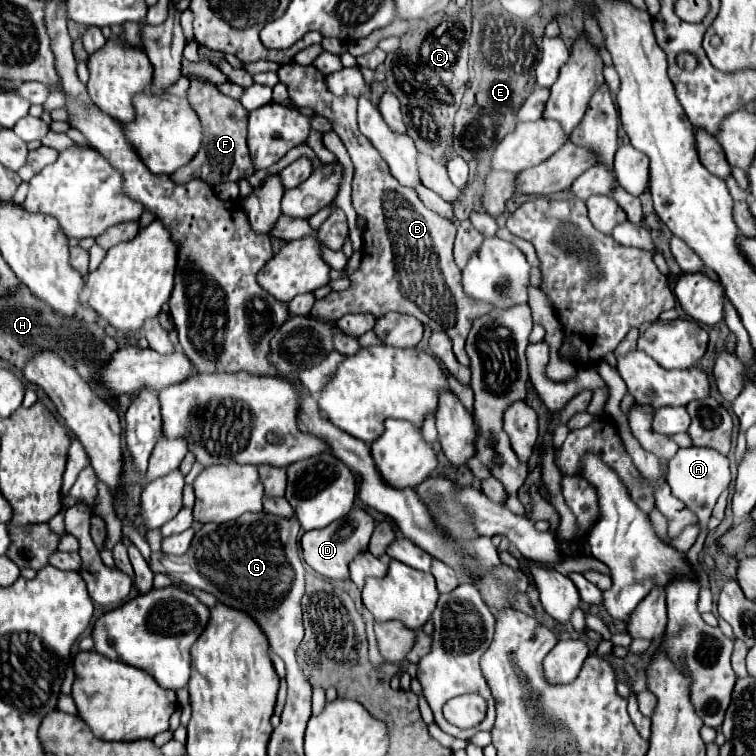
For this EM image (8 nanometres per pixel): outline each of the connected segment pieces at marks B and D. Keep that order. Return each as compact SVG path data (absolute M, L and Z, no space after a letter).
M295 62L283 64L279 80L287 86L289 98L299 108L313 108L333 124L333 132L343 140L353 166L353 208L367 220L363 230L363 258L359 268L349 276L351 286L341 292L331 292L313 304L313 318L335 324L351 312L373 314L375 318L387 312L401 312L415 316L419 322L429 324L433 330L443 330L453 340L453 352L461 366L469 366L465 340L477 316L491 310L487 302L475 302L465 296L461 286L461 272L453 260L453 240L457 234L455 224L429 210L413 188L401 186L389 172L381 154L361 136L357 128L357 98L337 98L325 88L323 74L313 66L299 66Z
M353 508L345 518L331 522L327 528L305 532L301 538L303 558L321 576L333 578L333 580L345 580L349 576L349 570L347 570L349 562L369 548L373 528L375 528L375 520L363 508Z

